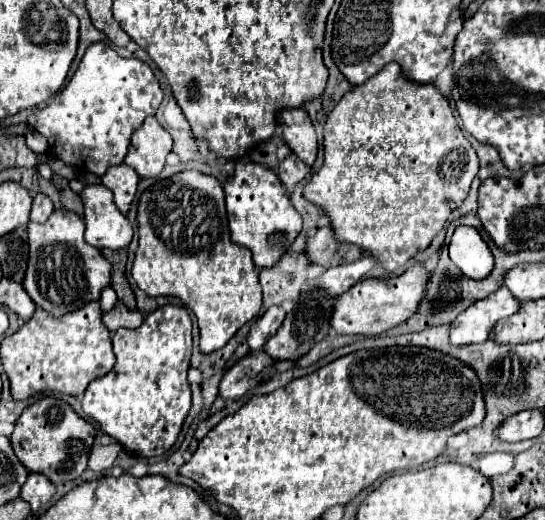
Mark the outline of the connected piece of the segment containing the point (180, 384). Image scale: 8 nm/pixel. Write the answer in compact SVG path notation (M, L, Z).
M166 304L154 312L150 312L142 326L136 330L120 328L112 334L116 364L114 368L92 380L86 388L86 394L82 398L82 410L92 416L106 434L116 438L128 452L144 458L162 456L168 452L182 428L182 422L190 410L190 386L186 380L186 372L190 368L190 356L192 356L192 320L184 306Z

